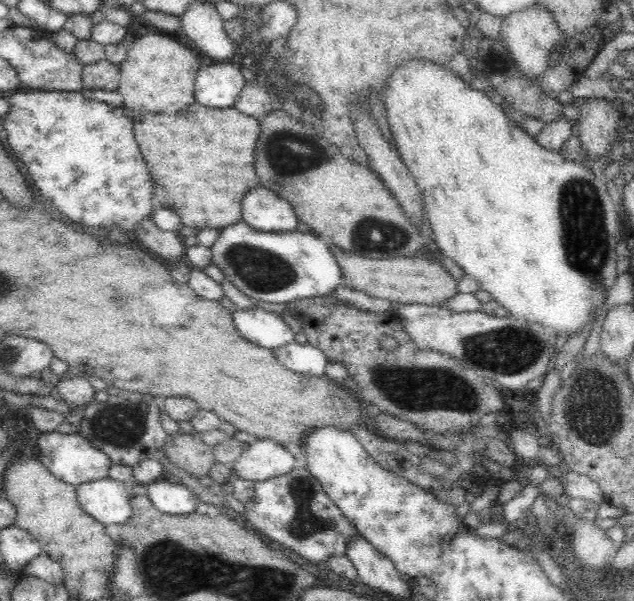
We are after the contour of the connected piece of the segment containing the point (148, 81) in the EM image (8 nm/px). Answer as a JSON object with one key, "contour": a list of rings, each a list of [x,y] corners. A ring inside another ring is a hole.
{"contour":[[[150,31],[135,39],[127,51],[127,57],[118,66],[120,82],[117,91],[124,99],[124,106],[133,109],[135,113],[175,114],[196,102],[193,97],[194,81],[199,71],[196,51],[180,45],[169,35],[153,34]]]}

